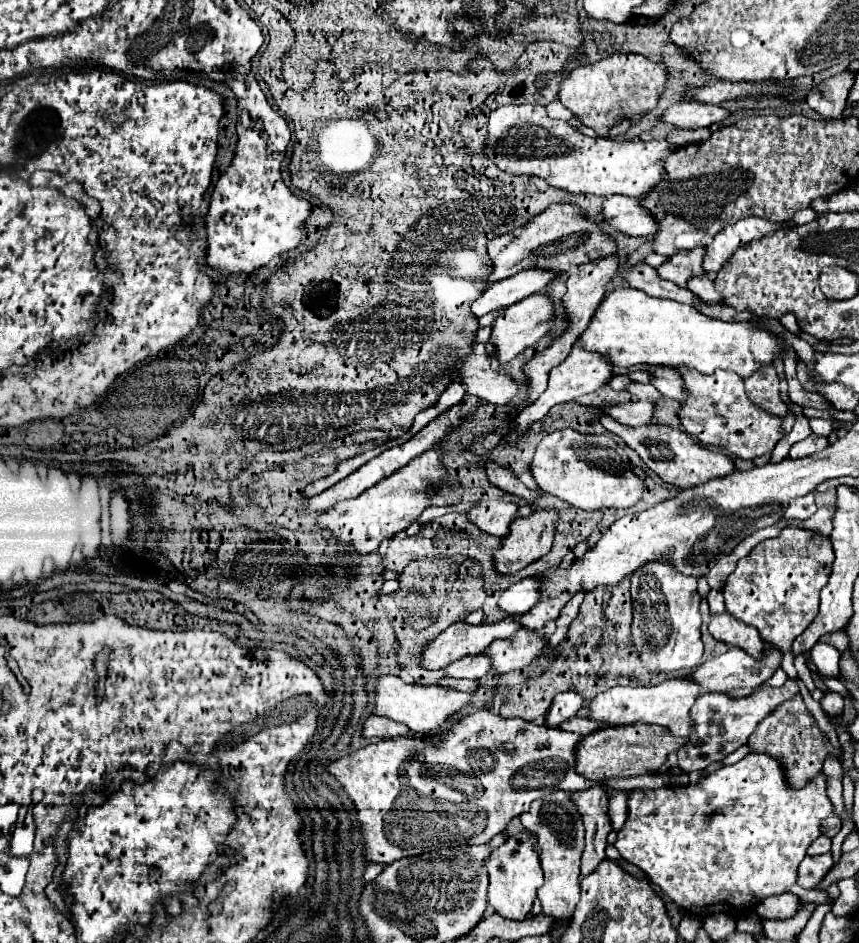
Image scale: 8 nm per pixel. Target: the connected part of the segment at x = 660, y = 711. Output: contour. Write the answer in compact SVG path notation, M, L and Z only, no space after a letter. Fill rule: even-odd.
M671 678L661 682L659 686L651 688L637 688L637 686L615 686L607 692L597 694L591 704L585 708L585 716L589 720L605 722L611 726L621 724L659 724L663 728L669 728L673 736L687 738L693 730L693 722L689 722L689 710L697 696L701 694L701 688L695 682L689 682L685 678Z

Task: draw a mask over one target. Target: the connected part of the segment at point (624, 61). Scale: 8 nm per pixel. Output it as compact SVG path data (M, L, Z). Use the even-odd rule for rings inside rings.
M615 54L599 60L597 64L573 68L571 74L561 82L559 94L561 104L585 126L593 128L597 136L617 138L659 102L665 80L665 66L649 62L639 54Z

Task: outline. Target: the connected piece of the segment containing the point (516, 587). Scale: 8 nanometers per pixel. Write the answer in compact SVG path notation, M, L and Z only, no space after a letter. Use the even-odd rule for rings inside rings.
M533 576L511 584L497 602L499 610L503 610L507 616L513 616L513 618L525 614L537 602L537 582L539 578Z

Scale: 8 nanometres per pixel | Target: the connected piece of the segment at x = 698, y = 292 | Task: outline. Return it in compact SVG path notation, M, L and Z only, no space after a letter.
M709 274L703 276L693 276L687 282L687 290L691 290L693 296L697 296L701 302L705 304L723 304L723 296L715 290L713 280L709 278Z

